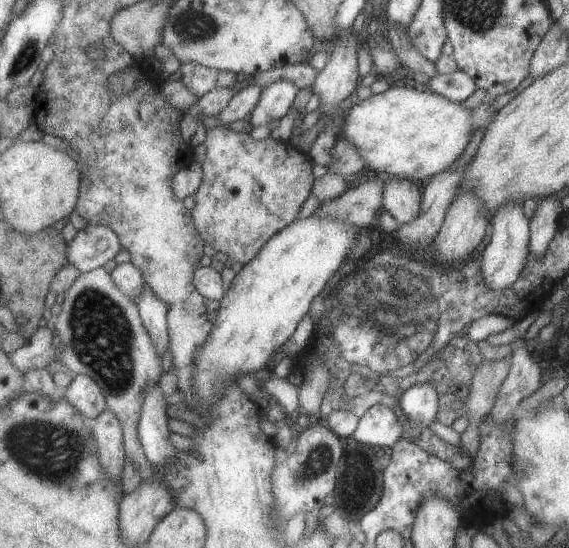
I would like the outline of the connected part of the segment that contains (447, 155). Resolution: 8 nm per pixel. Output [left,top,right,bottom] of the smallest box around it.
[337,86,473,186]

